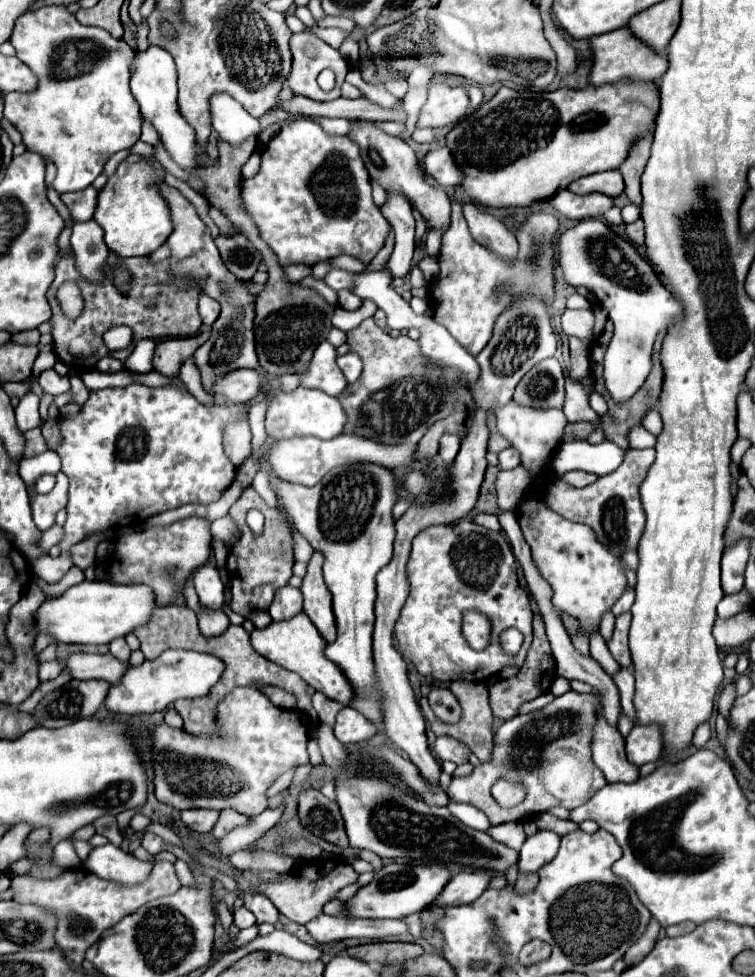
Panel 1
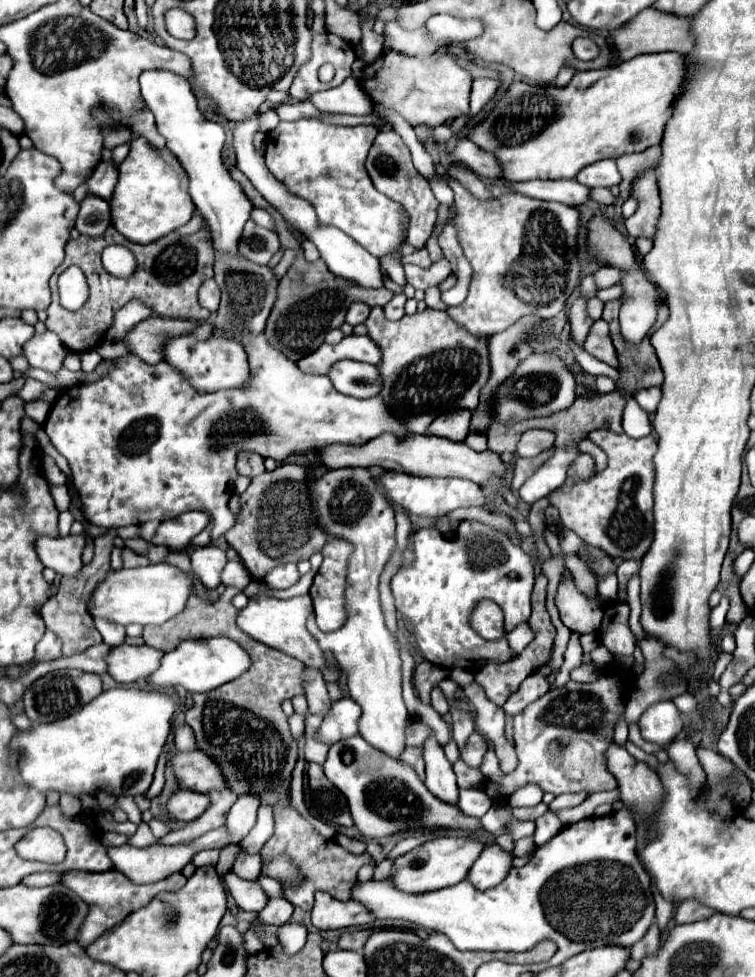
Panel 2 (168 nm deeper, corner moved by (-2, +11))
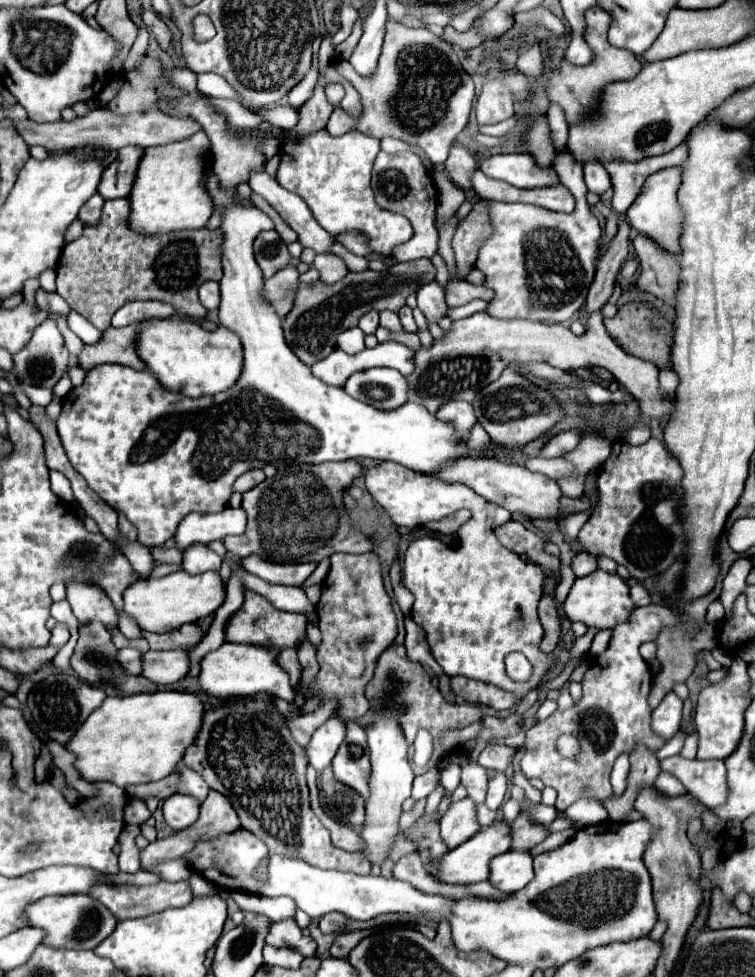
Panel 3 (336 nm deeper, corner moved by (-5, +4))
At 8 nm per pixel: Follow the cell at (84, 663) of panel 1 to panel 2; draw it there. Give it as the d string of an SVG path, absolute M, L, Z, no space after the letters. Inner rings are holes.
M121 644L109 650L105 656L107 674L119 684L129 684L137 680L145 680L161 660L163 652L155 650L151 646L129 646Z

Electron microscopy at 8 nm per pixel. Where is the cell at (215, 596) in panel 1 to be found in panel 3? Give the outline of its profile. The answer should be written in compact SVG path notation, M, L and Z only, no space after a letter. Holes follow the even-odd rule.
M194 543L188 549L184 549L182 569L186 569L190 575L200 575L204 571L220 571L220 563L222 557L202 543Z

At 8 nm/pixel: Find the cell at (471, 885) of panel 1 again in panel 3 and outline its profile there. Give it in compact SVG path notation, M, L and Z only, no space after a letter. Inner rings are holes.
M508 851L494 857L490 865L490 883L506 893L516 893L534 877L530 851Z

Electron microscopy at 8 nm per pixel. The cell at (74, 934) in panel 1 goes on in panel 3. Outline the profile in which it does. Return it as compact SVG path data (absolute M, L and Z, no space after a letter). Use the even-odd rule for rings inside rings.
M162 881L150 887L100 885L100 887L94 887L88 895L98 899L102 905L106 905L118 921L152 915L168 907L184 907L192 899L192 893L186 881L182 883Z

